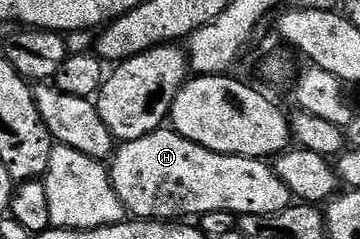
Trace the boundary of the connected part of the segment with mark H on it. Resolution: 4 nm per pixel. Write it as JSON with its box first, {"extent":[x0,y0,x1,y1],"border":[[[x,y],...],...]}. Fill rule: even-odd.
{"extent":[109,126,293,222],"border":[[[167,126],[145,134],[145,138],[120,143],[110,157],[109,171],[117,198],[137,220],[175,222],[213,210],[225,210],[237,217],[277,214],[293,203],[289,186],[277,178],[266,159],[214,152],[189,142]]]}

